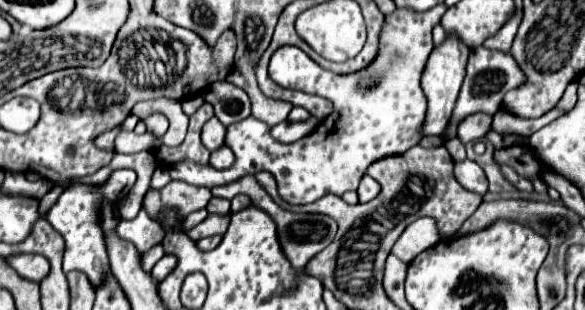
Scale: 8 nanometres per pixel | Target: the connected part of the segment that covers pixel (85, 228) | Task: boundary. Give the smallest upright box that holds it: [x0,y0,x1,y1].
[45,169,137,289]

